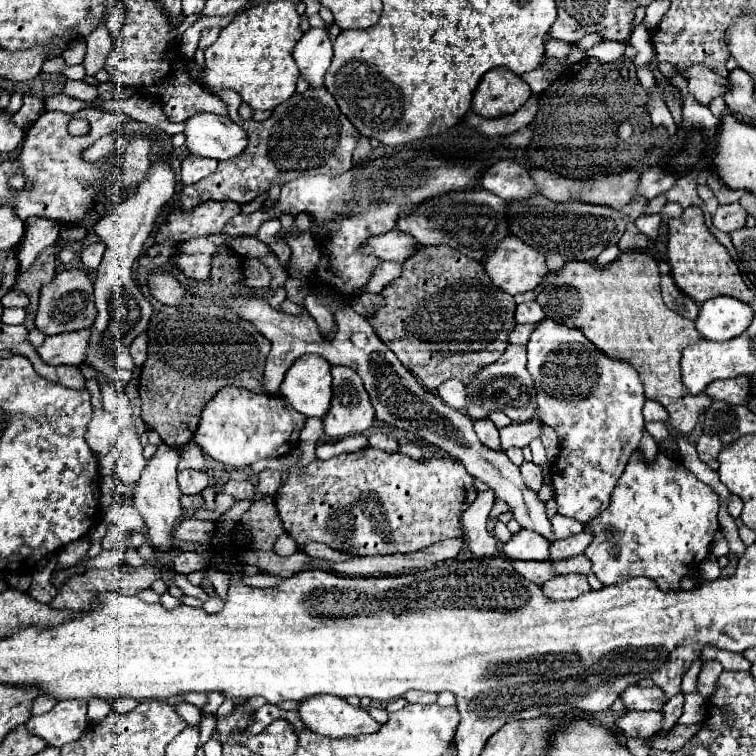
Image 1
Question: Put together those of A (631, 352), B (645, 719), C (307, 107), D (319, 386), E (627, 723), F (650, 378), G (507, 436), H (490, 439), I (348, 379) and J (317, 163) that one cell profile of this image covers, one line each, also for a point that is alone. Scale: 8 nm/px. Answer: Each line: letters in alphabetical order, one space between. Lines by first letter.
A F
B E
C J
D
G
H
I

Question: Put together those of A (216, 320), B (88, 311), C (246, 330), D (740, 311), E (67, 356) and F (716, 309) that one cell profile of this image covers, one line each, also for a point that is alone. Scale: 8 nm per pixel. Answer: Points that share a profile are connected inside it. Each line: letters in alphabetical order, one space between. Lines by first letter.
A C
B
D F
E

